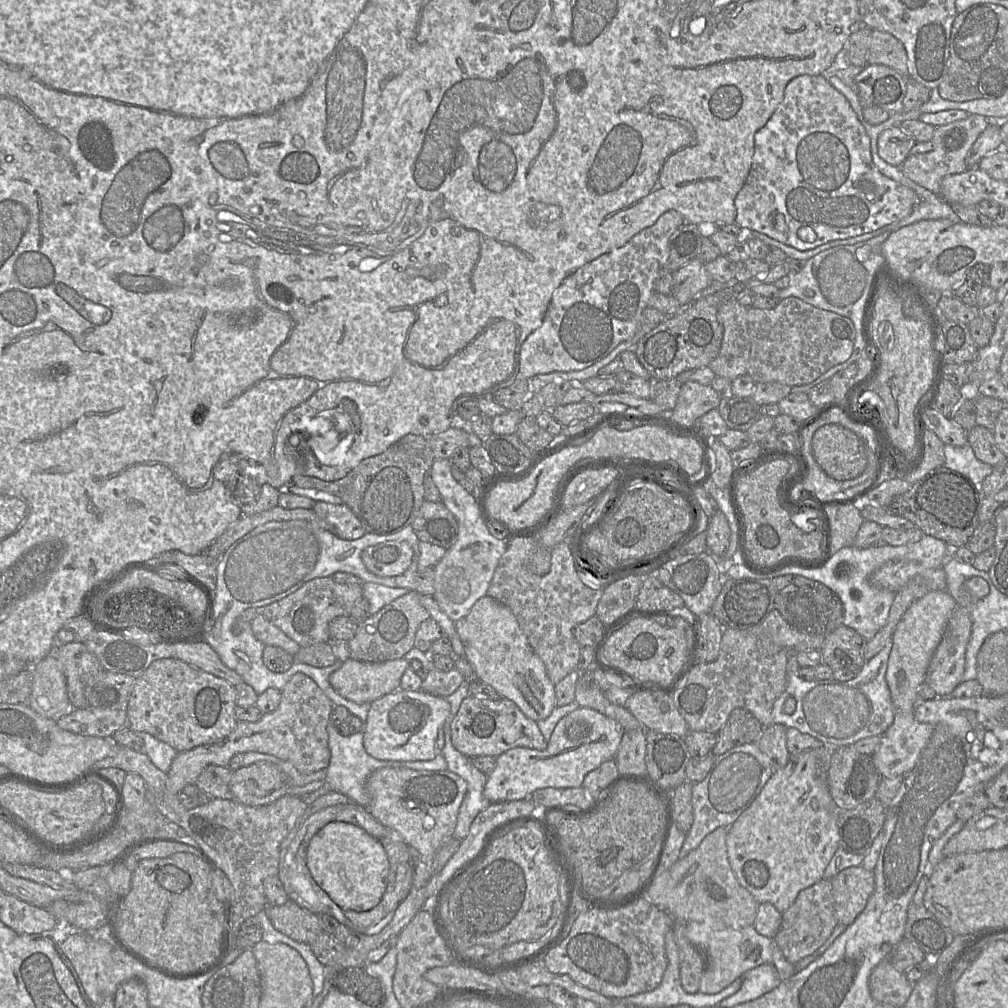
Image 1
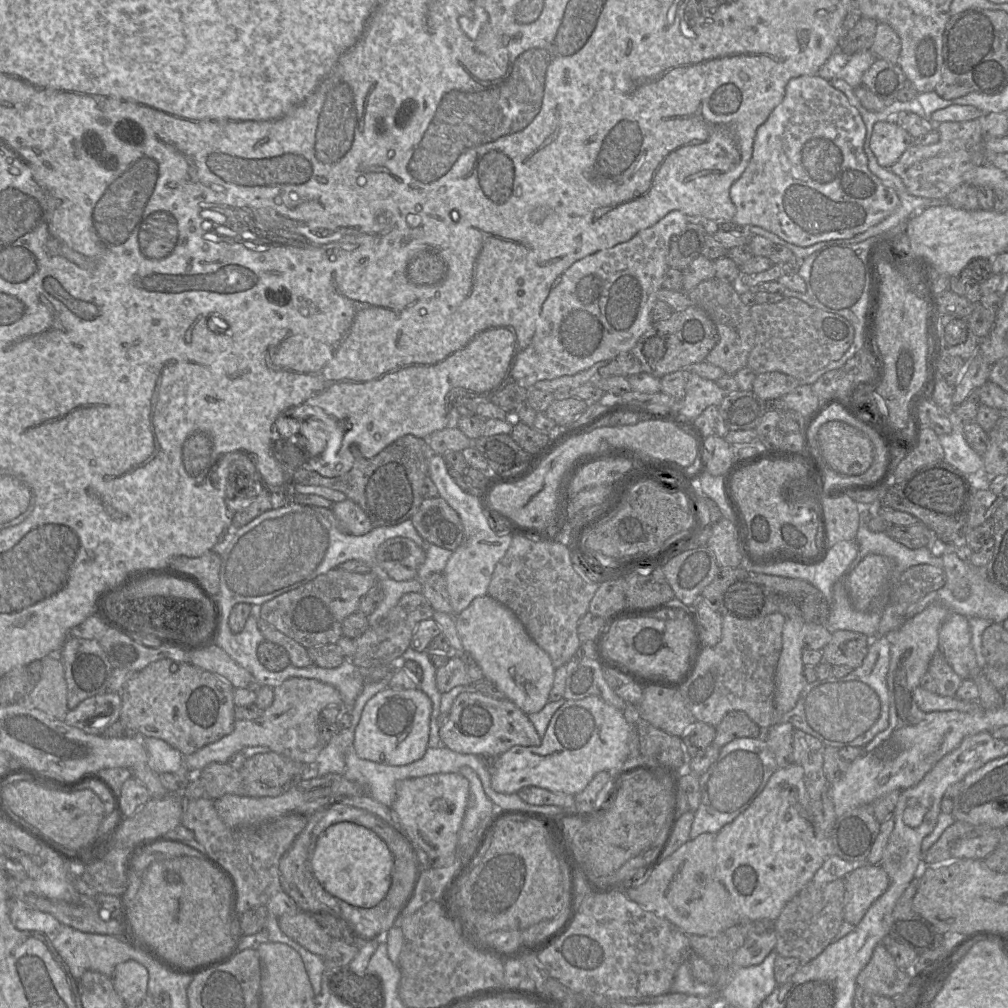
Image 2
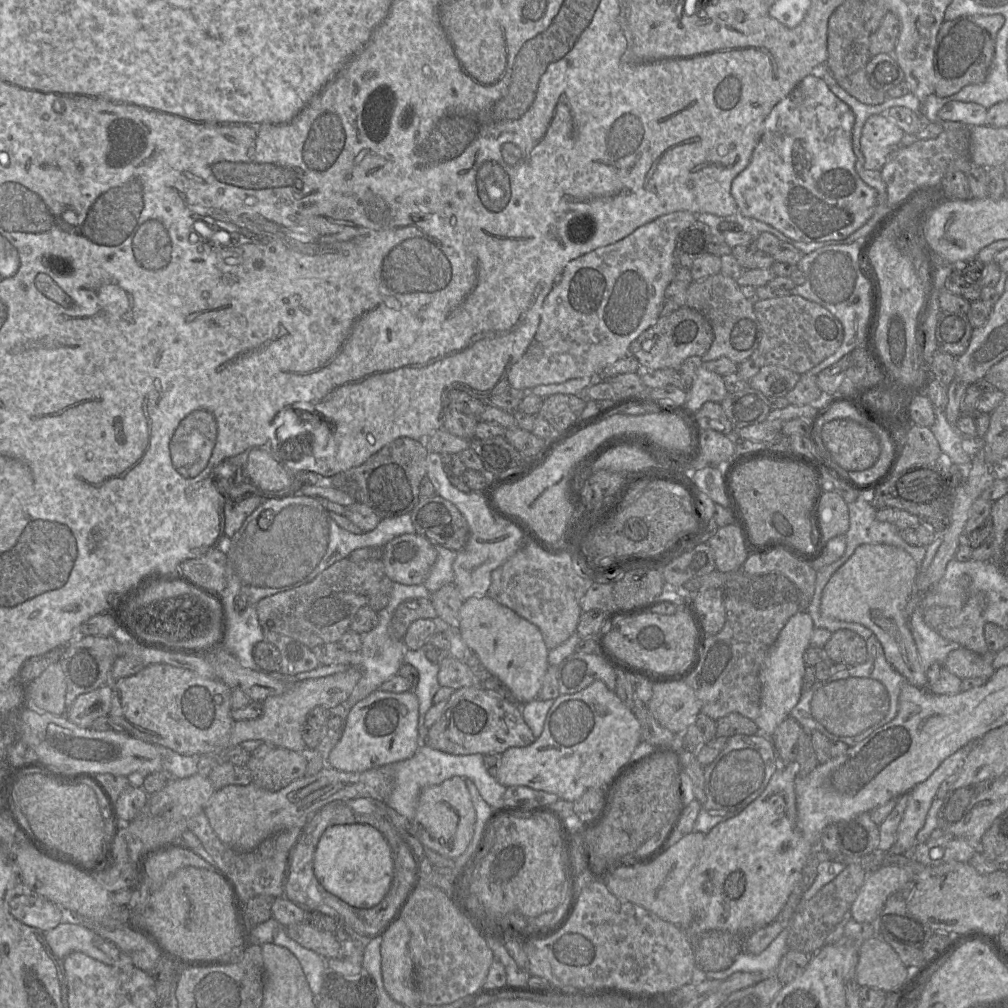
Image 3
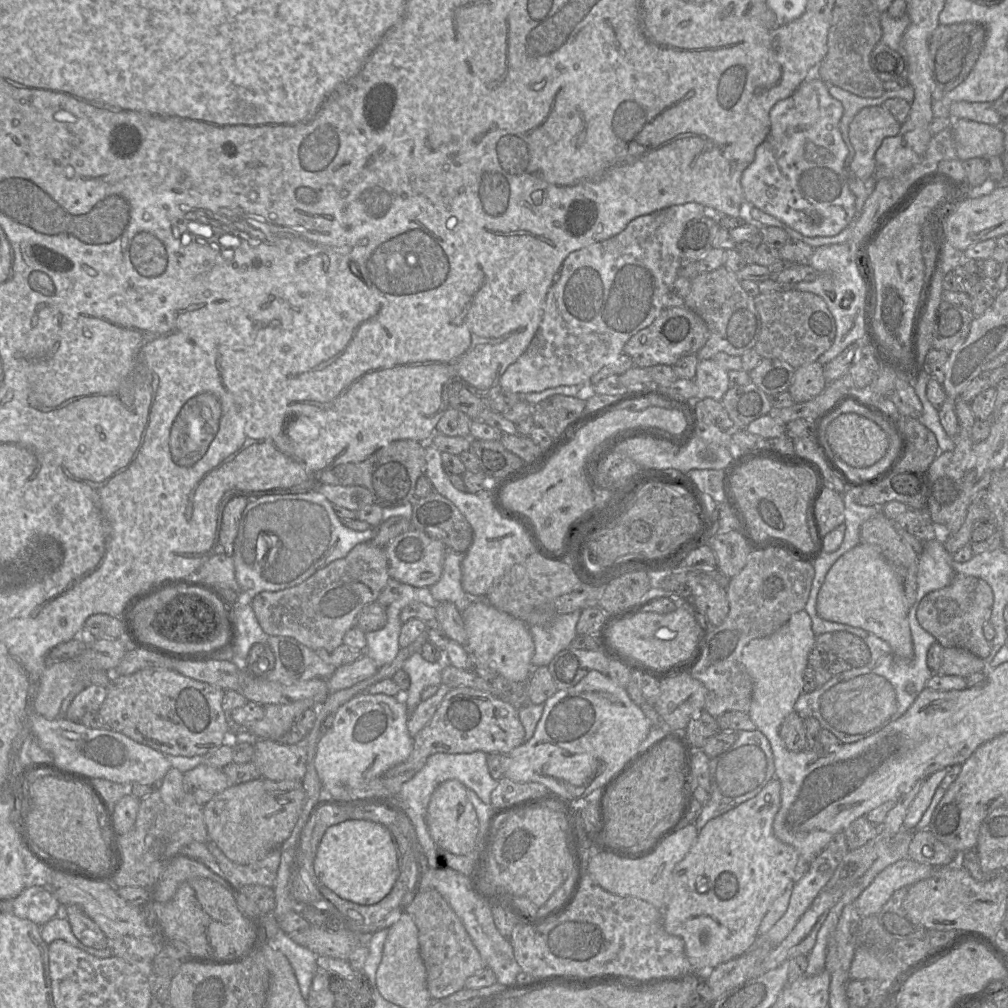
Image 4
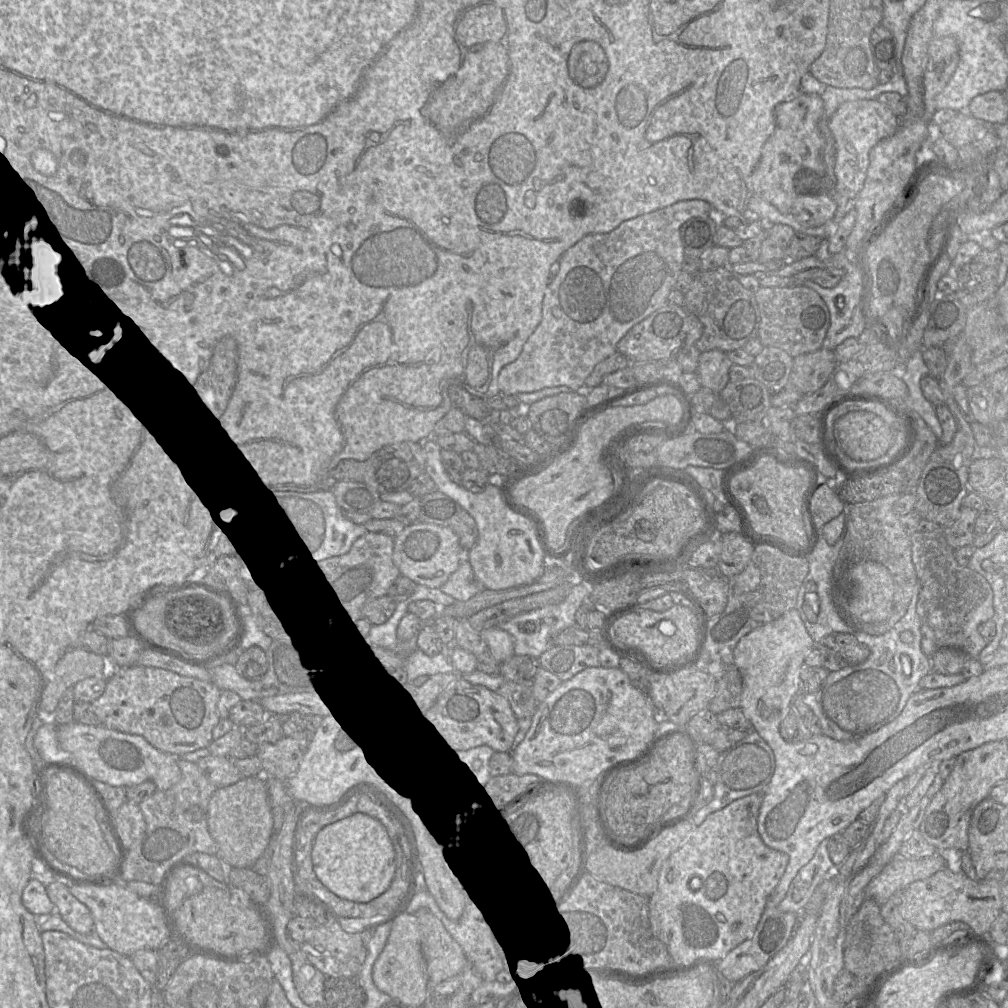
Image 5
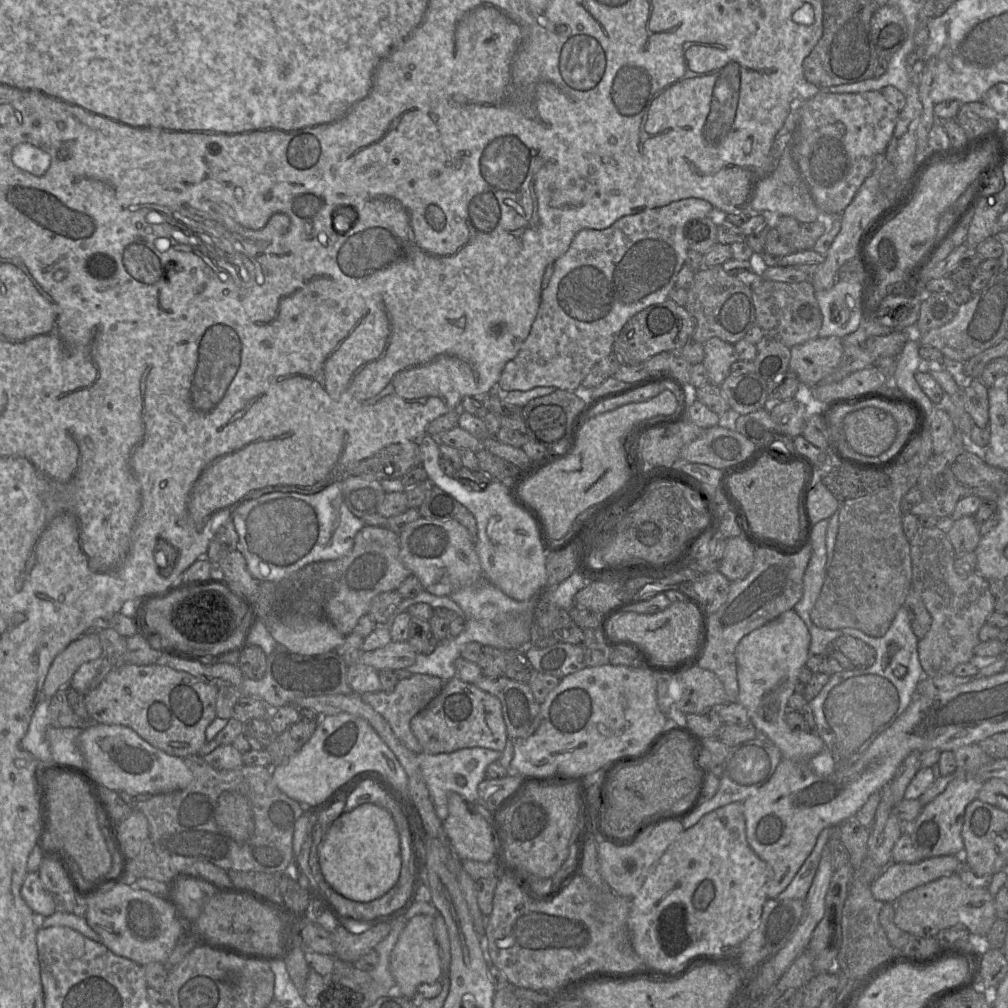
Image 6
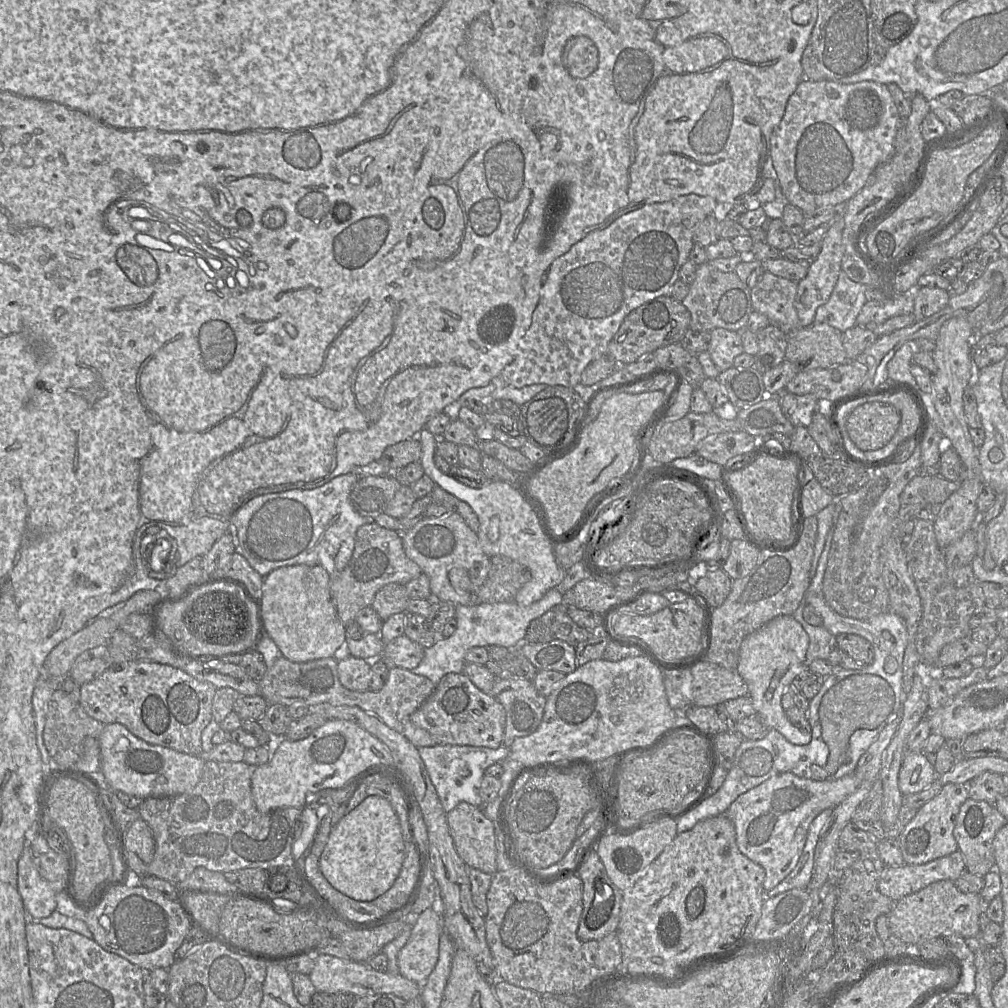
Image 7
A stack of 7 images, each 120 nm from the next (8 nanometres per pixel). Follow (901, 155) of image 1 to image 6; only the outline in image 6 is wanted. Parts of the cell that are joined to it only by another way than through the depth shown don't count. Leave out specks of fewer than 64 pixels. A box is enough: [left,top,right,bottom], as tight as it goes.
[793,90,899,216]

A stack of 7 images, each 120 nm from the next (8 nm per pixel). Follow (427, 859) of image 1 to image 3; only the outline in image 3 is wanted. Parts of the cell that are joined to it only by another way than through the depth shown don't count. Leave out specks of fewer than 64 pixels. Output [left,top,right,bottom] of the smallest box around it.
[410,776,476,860]

